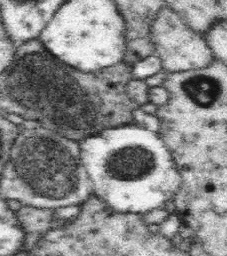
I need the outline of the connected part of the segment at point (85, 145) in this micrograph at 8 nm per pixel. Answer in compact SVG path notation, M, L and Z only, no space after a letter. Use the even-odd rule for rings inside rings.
M139 125L105 129L95 137L79 141L83 165L93 181L93 197L103 201L113 213L147 215L153 209L171 209L175 195L183 187L183 175L167 143Z

